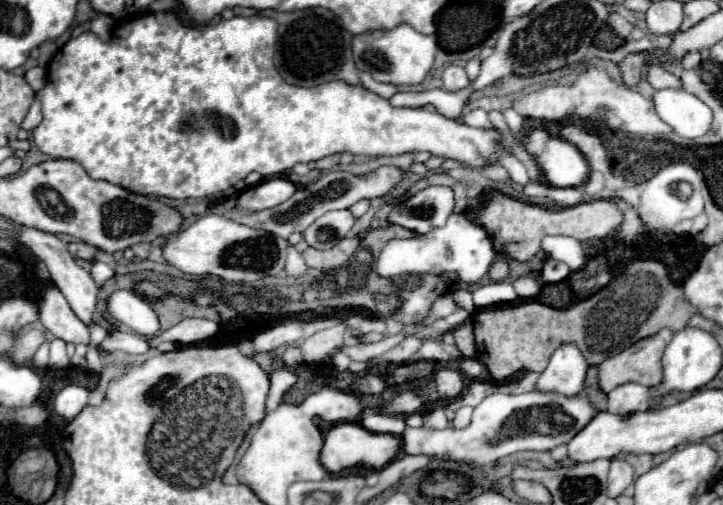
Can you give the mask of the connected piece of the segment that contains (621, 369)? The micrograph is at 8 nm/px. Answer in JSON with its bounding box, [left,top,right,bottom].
[598,330,672,394]

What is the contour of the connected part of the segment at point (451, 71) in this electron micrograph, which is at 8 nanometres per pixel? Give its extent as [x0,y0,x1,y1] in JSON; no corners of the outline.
[442,66,470,92]

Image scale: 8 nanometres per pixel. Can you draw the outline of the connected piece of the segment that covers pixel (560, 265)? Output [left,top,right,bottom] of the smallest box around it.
[542,258,572,284]

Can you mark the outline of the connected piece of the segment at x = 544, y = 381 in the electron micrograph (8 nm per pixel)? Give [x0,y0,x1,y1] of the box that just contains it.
[538,344,588,396]

